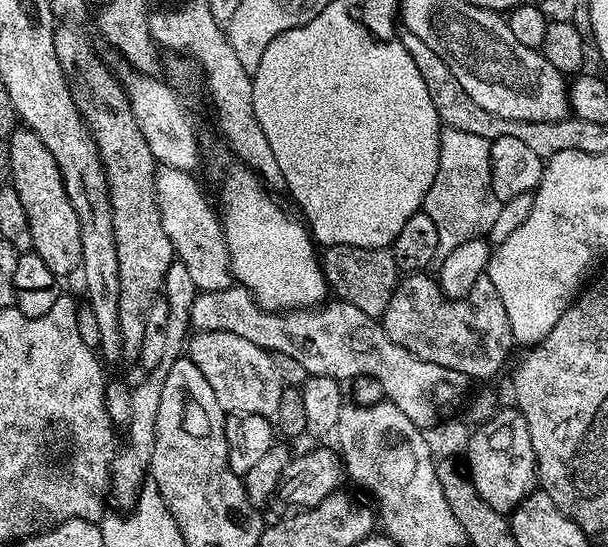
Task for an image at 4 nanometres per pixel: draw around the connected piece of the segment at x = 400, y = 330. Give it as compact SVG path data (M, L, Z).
M413 272L399 281L390 298L390 306L386 306L382 317L386 334L398 346L410 350L419 360L434 362L443 368L459 372L461 377L473 376L476 380L488 380L507 360L514 349L510 318L506 318L506 306L502 306L502 298L498 298L498 290L494 290L494 282L490 282L487 274L474 282L474 290L461 300L449 300L440 291L440 285L424 272Z

